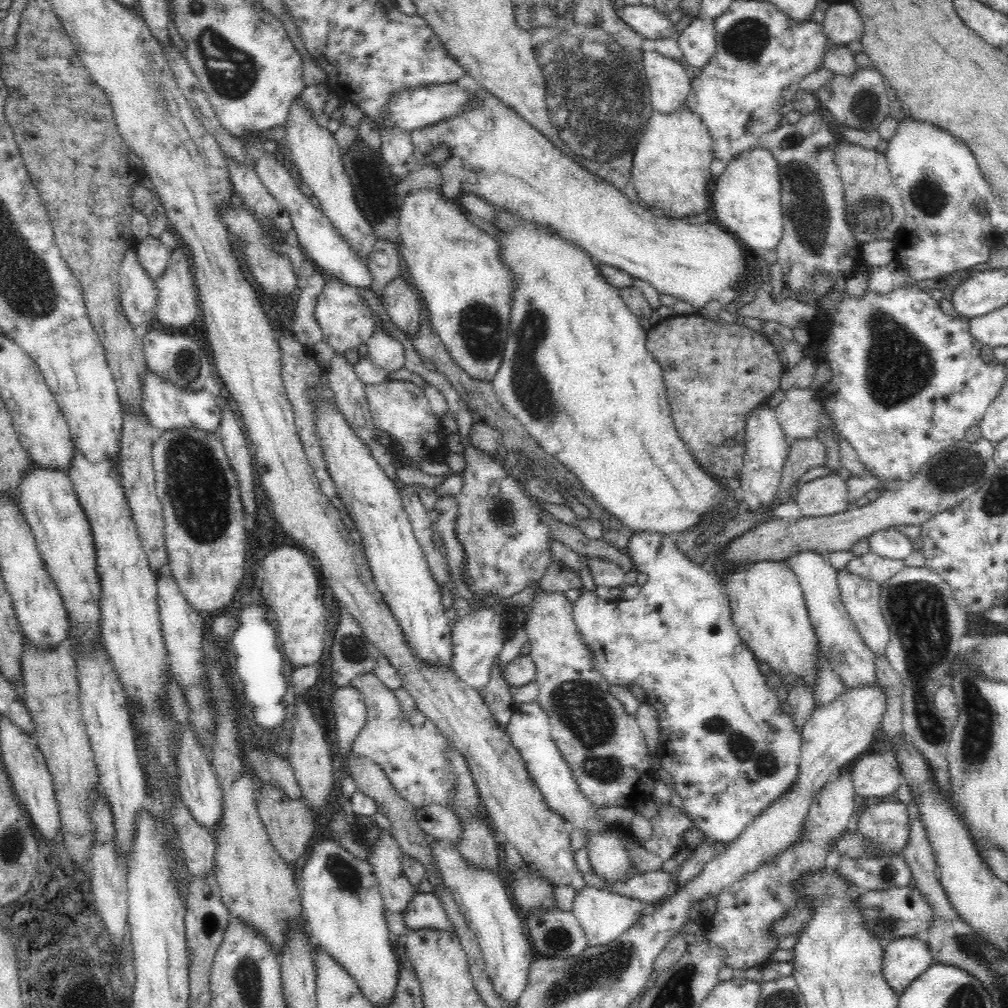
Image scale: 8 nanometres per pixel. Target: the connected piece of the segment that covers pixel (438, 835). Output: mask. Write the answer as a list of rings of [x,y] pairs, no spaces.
[[[430,803],[417,808],[415,817],[428,836],[449,843],[458,842],[461,822],[455,812],[446,805]]]

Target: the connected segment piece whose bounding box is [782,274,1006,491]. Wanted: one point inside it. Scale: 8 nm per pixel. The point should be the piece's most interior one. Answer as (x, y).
(907, 380)

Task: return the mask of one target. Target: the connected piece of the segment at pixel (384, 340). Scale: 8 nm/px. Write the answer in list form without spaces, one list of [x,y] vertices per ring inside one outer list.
[[[375,330],[366,344],[367,356],[388,374],[399,371],[409,363],[403,344],[383,330]]]

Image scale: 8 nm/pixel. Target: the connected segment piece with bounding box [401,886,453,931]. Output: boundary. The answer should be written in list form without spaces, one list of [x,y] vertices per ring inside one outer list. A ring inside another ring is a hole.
[[[414,886],[416,892],[412,895],[410,902],[406,905],[406,908],[401,912],[405,926],[409,929],[421,929],[426,927],[432,927],[433,929],[450,930],[453,928],[451,922],[447,917],[446,911],[439,901],[437,895],[432,893],[419,892],[417,886]]]

